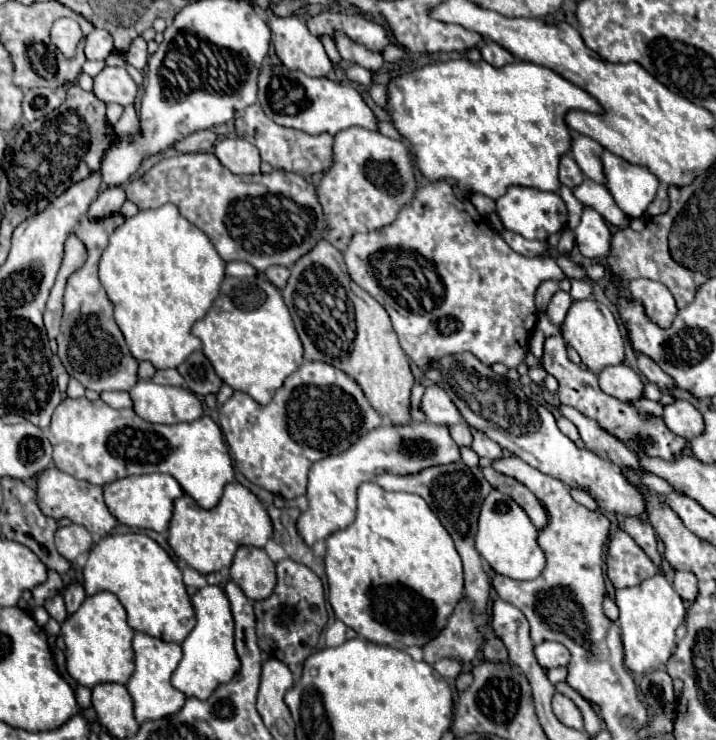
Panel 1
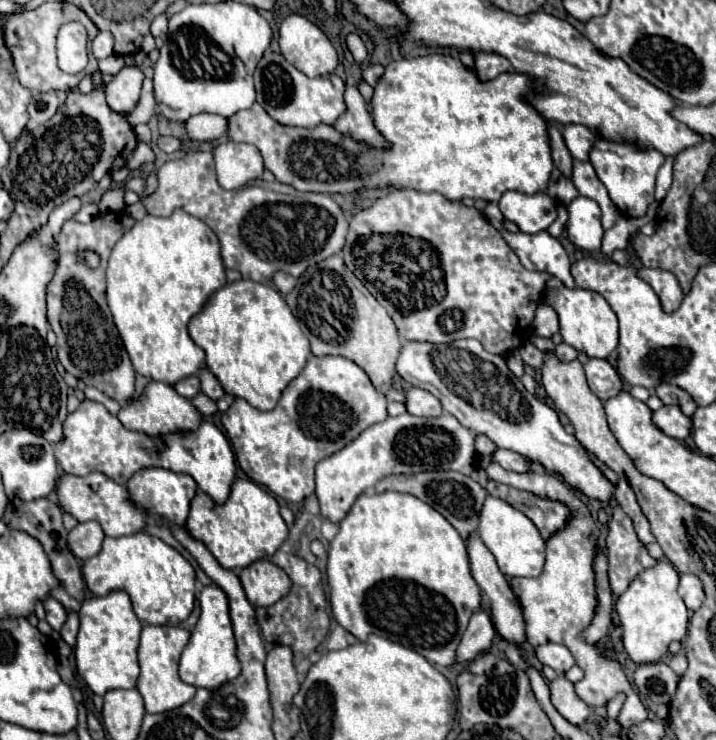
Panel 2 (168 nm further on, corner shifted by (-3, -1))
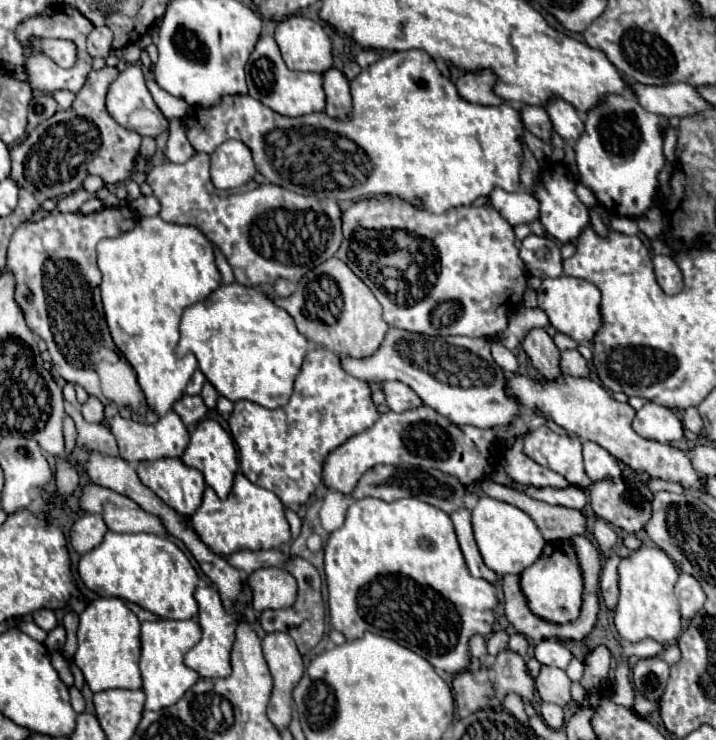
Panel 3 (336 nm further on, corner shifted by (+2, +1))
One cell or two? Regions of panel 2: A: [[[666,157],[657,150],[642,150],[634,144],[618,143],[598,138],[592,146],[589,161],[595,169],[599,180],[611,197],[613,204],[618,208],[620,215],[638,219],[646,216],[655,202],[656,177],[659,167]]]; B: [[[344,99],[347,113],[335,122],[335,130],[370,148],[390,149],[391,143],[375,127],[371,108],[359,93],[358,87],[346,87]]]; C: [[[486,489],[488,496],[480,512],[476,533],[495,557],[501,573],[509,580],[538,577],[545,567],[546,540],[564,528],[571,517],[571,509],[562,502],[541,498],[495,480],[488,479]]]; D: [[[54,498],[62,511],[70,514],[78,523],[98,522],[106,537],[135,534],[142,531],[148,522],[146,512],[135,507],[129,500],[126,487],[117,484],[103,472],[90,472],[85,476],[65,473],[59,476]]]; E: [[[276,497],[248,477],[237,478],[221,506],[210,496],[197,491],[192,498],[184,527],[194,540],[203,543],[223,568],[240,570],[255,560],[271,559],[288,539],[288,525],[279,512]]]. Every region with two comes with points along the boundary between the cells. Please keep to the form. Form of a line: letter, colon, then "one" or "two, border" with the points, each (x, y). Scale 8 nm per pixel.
A: one
B: one
C: two, border (488, 495), (500, 497), (518, 509), (534, 525), (545, 540)
D: one
E: one

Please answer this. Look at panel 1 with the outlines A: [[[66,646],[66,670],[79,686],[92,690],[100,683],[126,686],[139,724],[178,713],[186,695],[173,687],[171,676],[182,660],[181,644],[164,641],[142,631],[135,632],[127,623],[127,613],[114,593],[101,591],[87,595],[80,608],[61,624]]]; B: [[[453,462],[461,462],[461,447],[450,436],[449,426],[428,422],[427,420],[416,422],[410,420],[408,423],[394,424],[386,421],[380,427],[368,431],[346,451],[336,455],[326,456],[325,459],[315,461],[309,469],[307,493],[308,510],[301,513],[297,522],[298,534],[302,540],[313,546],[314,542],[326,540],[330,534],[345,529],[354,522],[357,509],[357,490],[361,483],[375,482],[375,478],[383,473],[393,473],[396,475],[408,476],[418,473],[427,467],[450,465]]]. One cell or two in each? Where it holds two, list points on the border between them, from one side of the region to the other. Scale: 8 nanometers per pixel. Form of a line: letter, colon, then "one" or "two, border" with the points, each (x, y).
A: two, border (135, 632), (131, 641), (134, 654), (134, 668), (127, 683), (124, 685)
B: one

